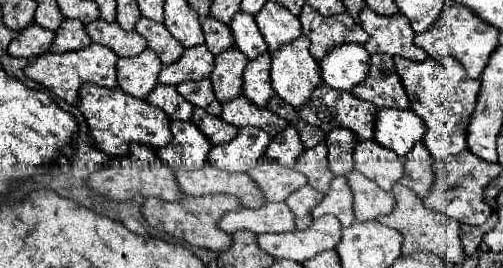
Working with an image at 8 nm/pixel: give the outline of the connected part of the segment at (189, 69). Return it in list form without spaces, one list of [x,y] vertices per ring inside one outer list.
[[[202,44],[202,46],[194,46],[194,48],[186,48],[184,54],[180,56],[178,62],[164,66],[158,74],[158,84],[180,84],[180,82],[188,82],[188,80],[200,80],[200,78],[208,78],[214,66],[214,56],[210,54],[210,50]]]

